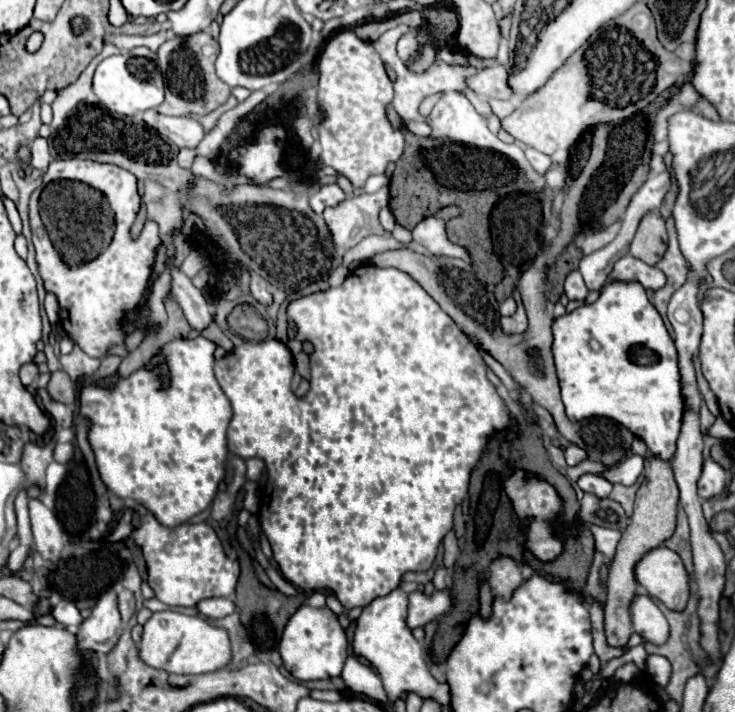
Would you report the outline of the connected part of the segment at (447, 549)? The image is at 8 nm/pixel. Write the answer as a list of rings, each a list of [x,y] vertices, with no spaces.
[[[448,532],[446,538],[444,538],[444,562],[446,562],[444,566],[446,566],[446,568],[452,568],[452,566],[454,566],[452,562],[456,562],[458,554],[460,554],[460,550],[458,550],[458,540],[456,540],[454,532]]]

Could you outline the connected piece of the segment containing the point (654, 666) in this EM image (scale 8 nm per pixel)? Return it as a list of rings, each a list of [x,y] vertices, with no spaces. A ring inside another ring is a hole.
[[[648,656],[646,658],[646,670],[650,674],[650,678],[658,684],[658,686],[666,686],[668,684],[668,676],[670,676],[670,664],[668,660],[664,660],[664,656]]]

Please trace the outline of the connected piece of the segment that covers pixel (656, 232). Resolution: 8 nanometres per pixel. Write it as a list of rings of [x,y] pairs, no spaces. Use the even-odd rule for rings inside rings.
[[[650,212],[638,226],[638,232],[630,244],[630,254],[654,266],[664,256],[666,244],[666,222],[660,218],[660,214]]]

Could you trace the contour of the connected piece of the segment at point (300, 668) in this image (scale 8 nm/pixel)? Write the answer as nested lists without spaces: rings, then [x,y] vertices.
[[[302,604],[288,620],[280,646],[278,646],[286,670],[298,680],[322,680],[336,678],[342,672],[342,666],[348,656],[348,640],[344,628],[338,622],[338,616],[328,608],[312,608]]]

